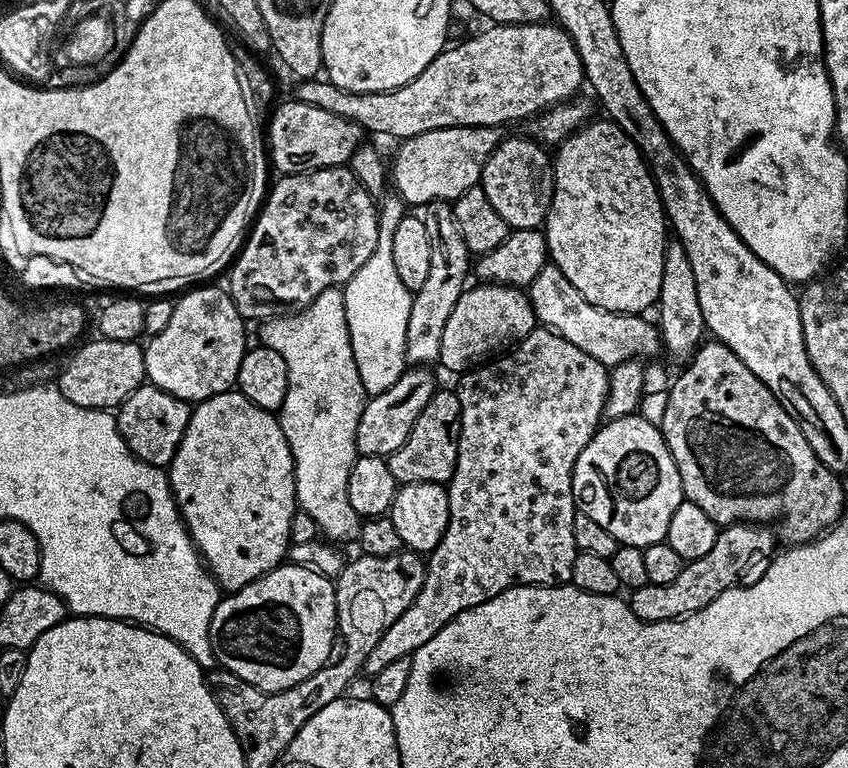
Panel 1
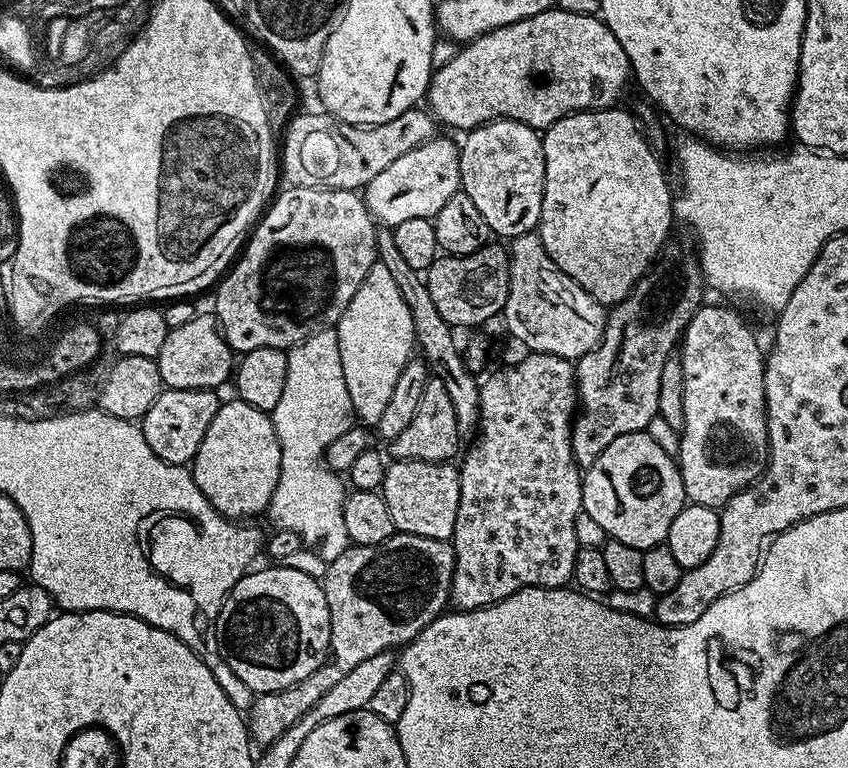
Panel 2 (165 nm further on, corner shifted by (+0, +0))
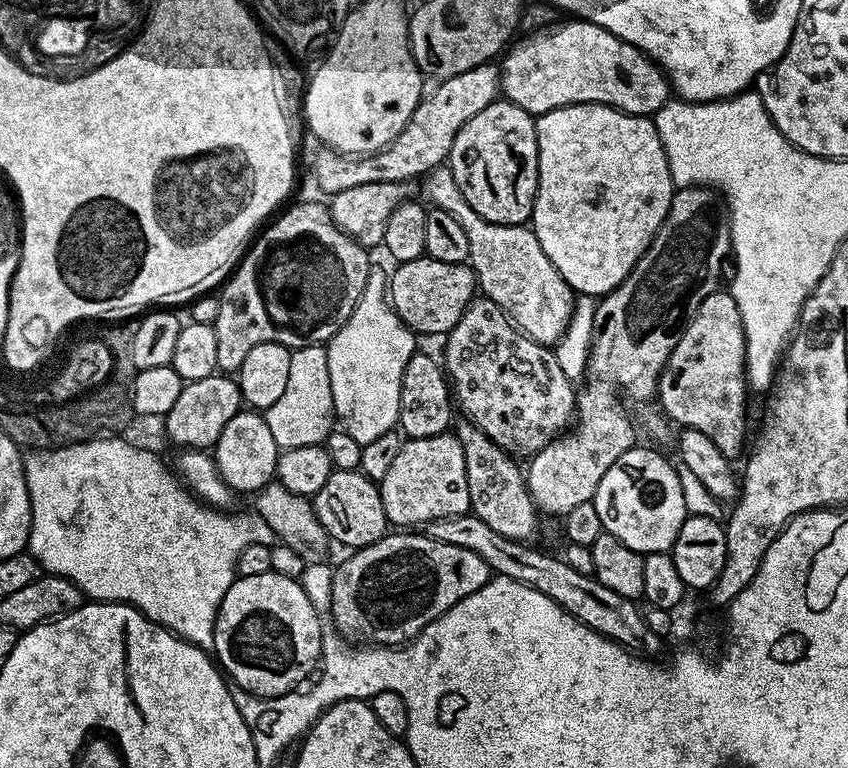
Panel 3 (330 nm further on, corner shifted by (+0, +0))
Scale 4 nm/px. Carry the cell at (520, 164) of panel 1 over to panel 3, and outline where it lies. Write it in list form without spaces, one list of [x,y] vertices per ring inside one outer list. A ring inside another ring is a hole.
[[[497,98],[482,114],[474,114],[458,130],[446,164],[452,170],[458,190],[462,190],[466,202],[482,218],[495,224],[529,223],[540,171],[536,122],[522,106]]]

